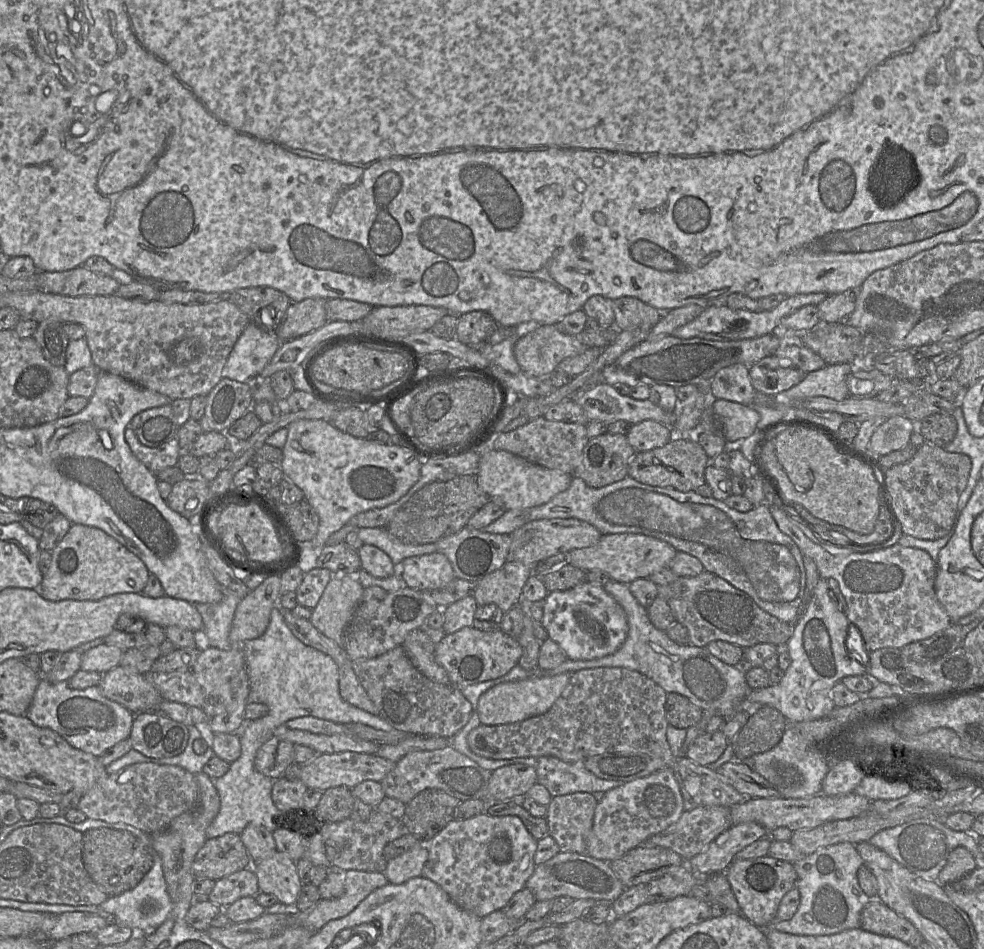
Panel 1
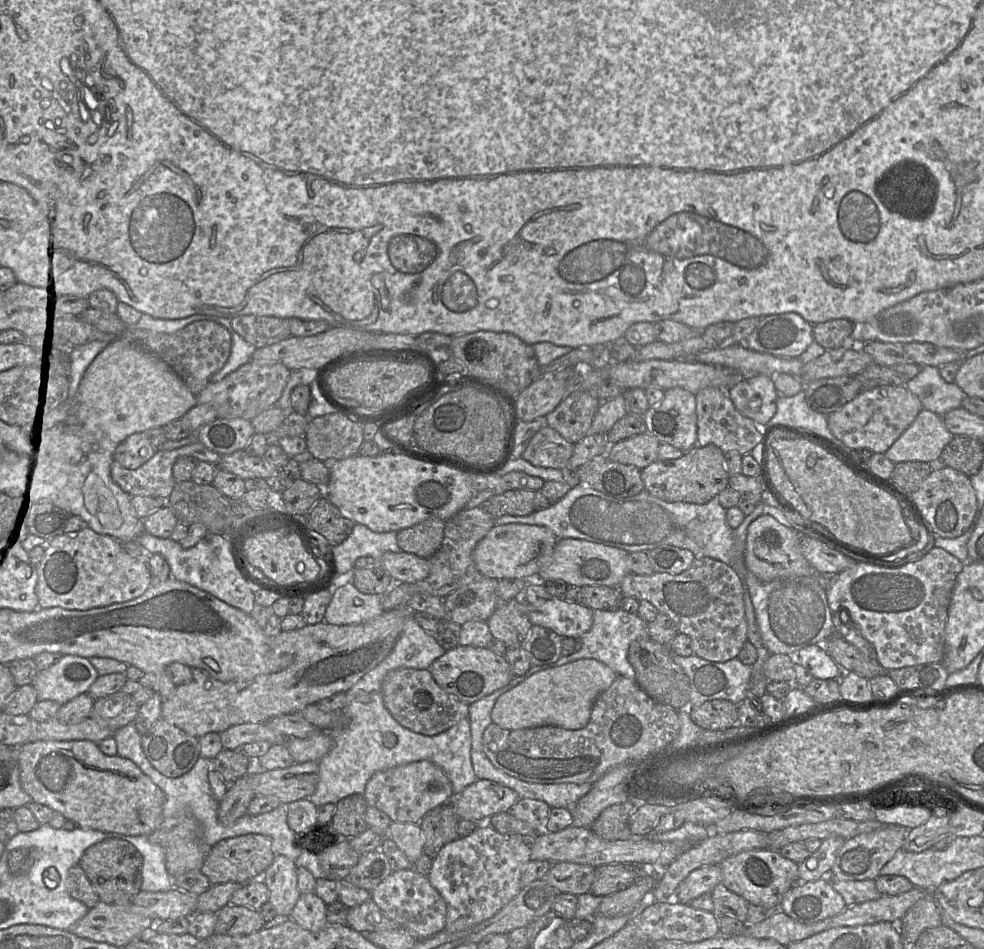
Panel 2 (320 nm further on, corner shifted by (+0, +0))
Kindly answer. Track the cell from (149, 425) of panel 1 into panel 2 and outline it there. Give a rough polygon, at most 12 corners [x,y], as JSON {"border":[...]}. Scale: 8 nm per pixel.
{"border":[[147,432],[119,444],[114,461],[135,470],[158,450]]}

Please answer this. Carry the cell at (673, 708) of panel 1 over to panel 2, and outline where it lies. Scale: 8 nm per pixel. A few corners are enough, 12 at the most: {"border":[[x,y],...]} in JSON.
{"border":[[724,699],[689,707],[702,729],[738,724],[738,704]]}

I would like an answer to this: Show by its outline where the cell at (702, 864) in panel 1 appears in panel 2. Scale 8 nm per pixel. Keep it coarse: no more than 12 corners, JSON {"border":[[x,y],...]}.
{"border":[[719,864],[693,870],[675,899],[688,904],[722,883]]}

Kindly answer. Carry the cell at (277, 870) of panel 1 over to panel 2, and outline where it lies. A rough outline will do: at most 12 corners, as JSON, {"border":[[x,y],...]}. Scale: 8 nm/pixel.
{"border":[[302,893],[289,918],[306,930],[328,925],[326,903]]}

